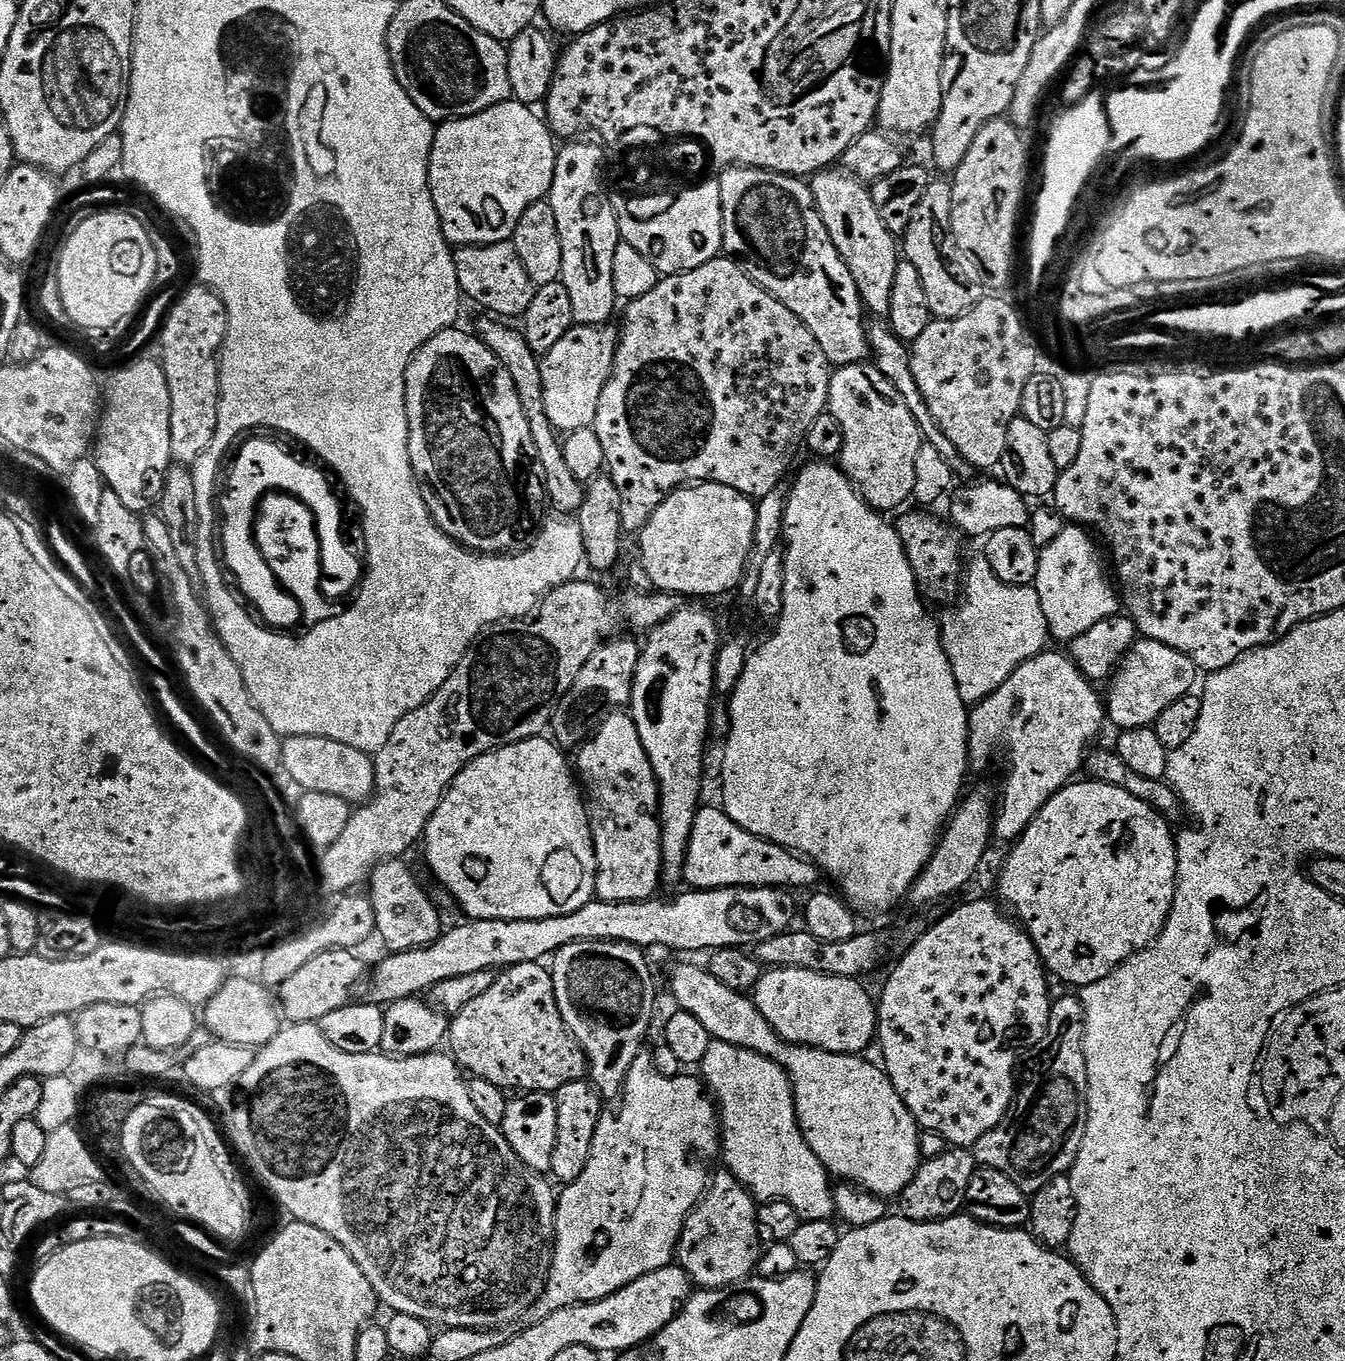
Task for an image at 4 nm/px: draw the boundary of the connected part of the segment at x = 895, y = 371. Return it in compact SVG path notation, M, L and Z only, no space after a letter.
M873 319L867 325L867 329L871 363L875 364L880 373L889 380L894 386L894 390L898 390L898 394L902 394L902 402L906 402L906 407L909 408L910 414L914 414L914 422L918 422L918 430L923 443L934 446L934 450L938 450L938 454L942 454L942 458L946 458L946 466L950 466L952 473L959 479L960 476L964 479L961 481L971 481L968 479L974 475L972 465L966 463L962 458L962 454L958 454L958 450L954 450L954 445L950 443L950 438L946 438L946 434L942 434L938 422L934 422L934 418L930 414L930 406L926 406L926 398L922 398L922 390L918 390L918 382L914 382L914 370L910 370L912 353L909 345L905 341L900 340L898 334L894 334L891 323L887 319Z

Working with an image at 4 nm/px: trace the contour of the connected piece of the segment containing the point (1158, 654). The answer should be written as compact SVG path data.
M1143 638L1137 639L1135 646L1127 652L1110 677L1112 685L1106 692L1106 720L1116 730L1126 728L1147 728L1155 725L1158 714L1166 706L1178 702L1178 698L1189 695L1196 684L1198 669L1186 654Z

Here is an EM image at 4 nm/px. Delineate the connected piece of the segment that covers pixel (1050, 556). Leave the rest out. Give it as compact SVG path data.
M1066 526L1062 534L1050 542L1050 546L1040 549L1034 587L1042 602L1042 614L1046 614L1048 631L1053 641L1071 642L1086 634L1090 626L1098 626L1098 622L1117 615L1118 592L1110 579L1101 545L1094 536L1092 541L1092 536L1093 533L1087 528Z

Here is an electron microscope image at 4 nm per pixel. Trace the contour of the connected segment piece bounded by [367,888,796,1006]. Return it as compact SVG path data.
M701 888L699 890L684 890L681 896L676 896L673 900L660 900L661 898L653 898L651 900L635 900L634 902L606 902L605 900L594 898L586 906L582 906L582 910L574 910L574 914L562 914L554 918L538 918L537 920L473 920L465 919L465 924L460 924L457 928L441 931L438 939L432 944L426 945L424 948L415 948L414 950L406 950L405 952L394 952L385 955L385 960L377 966L376 969L371 969L370 983L367 985L371 1003L387 1006L396 1000L409 1000L416 995L425 993L432 989L436 984L446 982L450 978L462 978L462 974L476 974L478 970L502 970L504 968L512 968L515 964L525 964L526 962L544 962L549 958L555 957L556 952L562 946L570 946L574 942L594 942L595 940L609 940L610 942L626 942L633 944L645 950L651 948L669 948L672 952L704 952L703 954L711 953L718 948L742 948L745 950L751 949L753 946L766 942L770 938L774 938L778 934L789 931L793 927L792 924L796 920L796 900L791 891L777 890L775 888Z

